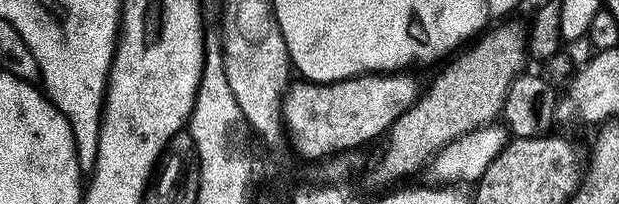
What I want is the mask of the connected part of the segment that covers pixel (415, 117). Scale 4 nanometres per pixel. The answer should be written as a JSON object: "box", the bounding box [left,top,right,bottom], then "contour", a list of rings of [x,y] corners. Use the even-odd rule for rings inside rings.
{"box":[370,25,528,185],"contour":[[[499,25],[495,34],[479,37],[473,43],[471,54],[455,57],[449,63],[451,66],[431,84],[430,91],[427,94],[425,91],[417,104],[394,125],[388,135],[390,150],[383,152],[378,167],[370,174],[372,185],[398,182],[416,173],[423,165],[422,170],[446,146],[486,126],[495,125],[503,117],[509,90],[523,75],[528,63],[527,27],[506,25]]]}

